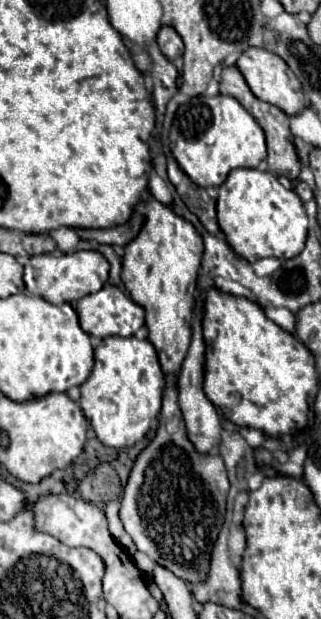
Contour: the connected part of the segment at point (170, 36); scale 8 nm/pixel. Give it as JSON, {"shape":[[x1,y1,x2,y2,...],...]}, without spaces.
{"shape":[[161,27,161,31,157,33,157,45,169,61,175,61,183,51,183,41,171,27]]}

